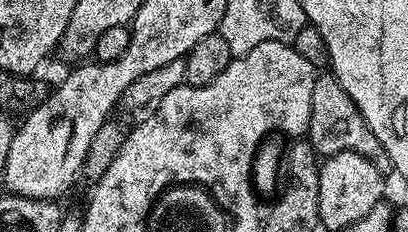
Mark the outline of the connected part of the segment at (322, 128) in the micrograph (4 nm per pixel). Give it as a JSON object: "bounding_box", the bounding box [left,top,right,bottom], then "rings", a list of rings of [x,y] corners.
{"bounding_box":[308,76,392,174],"rings":[[[315,76],[312,87],[312,111],[310,112],[308,140],[314,146],[314,152],[318,154],[319,158],[325,159],[340,151],[350,149],[353,153],[364,155],[364,159],[373,163],[382,174],[389,174],[392,166],[388,159],[388,151],[384,151],[384,147],[380,147],[380,139],[376,139],[376,135],[372,135],[364,115],[360,115],[356,103],[352,103],[348,91],[344,91],[344,87],[340,87],[340,83],[334,76],[325,76]]]}

